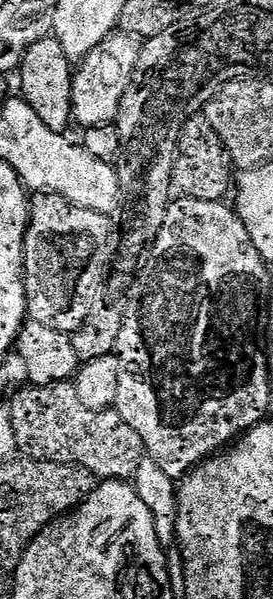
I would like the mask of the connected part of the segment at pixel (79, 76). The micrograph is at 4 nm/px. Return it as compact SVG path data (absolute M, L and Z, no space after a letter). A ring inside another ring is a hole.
M114 33L89 52L71 80L71 114L76 123L98 127L117 118L120 101L131 86L143 42L137 36Z

